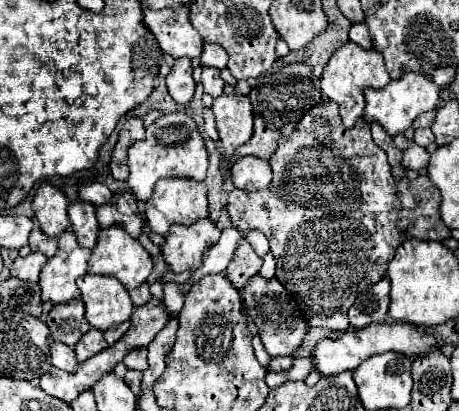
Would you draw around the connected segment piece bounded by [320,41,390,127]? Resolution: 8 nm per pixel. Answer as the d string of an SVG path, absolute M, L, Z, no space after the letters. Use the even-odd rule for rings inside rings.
M348 41L346 45L342 45L332 53L328 65L324 67L324 73L320 77L320 91L324 97L340 105L340 117L344 127L354 127L356 121L362 117L362 111L366 105L364 87L382 89L388 85L388 81L390 81L390 75L382 63L382 55L378 55L378 51L374 49L362 49L356 43Z

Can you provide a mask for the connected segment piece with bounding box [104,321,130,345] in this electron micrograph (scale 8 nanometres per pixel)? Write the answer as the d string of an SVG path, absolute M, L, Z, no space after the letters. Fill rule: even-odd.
M126 321L122 325L116 325L116 327L110 327L110 329L104 331L104 339L108 341L108 345L114 345L128 329L130 329L130 321Z

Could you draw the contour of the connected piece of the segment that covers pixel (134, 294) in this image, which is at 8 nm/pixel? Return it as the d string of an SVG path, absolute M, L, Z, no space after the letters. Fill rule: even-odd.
M144 283L144 285L140 285L138 289L132 289L132 291L130 291L130 299L132 299L134 307L144 305L144 303L150 301L150 291L148 291L148 287L150 287L150 285Z

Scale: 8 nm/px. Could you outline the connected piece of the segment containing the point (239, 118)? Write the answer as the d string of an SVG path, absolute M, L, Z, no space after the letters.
M222 95L214 101L212 113L216 117L216 129L226 155L252 137L254 115L250 99L244 95Z

